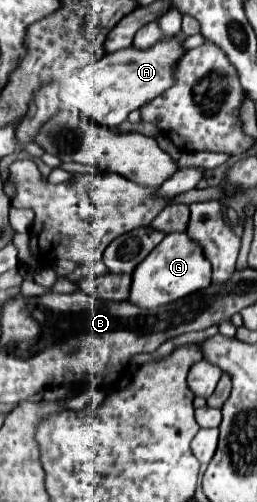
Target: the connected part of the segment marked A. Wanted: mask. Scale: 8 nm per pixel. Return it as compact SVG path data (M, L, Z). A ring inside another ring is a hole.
M181 37L159 41L155 47L147 51L129 47L115 53L107 53L103 59L93 61L91 65L79 69L69 77L69 81L59 91L61 103L67 107L73 107L75 103L85 103L85 109L79 111L89 121L113 129L119 123L123 123L131 111L141 109L145 103L149 103L167 87L171 87L173 65L175 59L179 59L179 55L183 55Z

